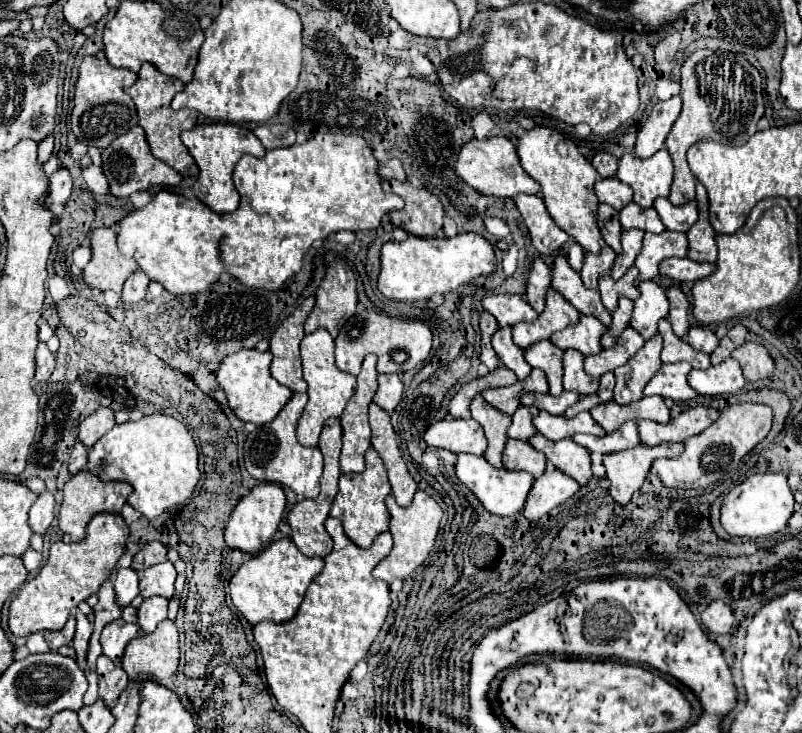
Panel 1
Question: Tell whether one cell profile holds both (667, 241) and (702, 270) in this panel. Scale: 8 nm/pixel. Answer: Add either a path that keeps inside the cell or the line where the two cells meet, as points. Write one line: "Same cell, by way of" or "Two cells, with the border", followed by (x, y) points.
Two cells, with the border (659, 274), (660, 264), (664, 260), (673, 257), (688, 257)

